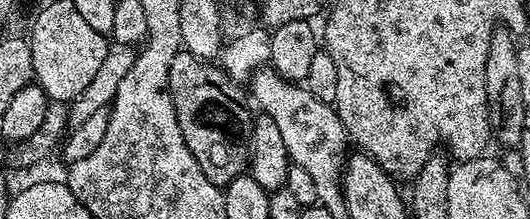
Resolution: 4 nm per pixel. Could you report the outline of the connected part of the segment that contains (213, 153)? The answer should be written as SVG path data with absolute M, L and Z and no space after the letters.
M177 51L176 57L170 62L168 93L174 102L182 138L186 146L190 146L190 154L194 154L194 162L202 166L202 174L206 174L206 178L218 186L234 182L234 178L245 175L250 168L250 137L254 116L248 113L246 105L240 104L240 92L236 88L239 87L222 67L191 56L189 52Z

